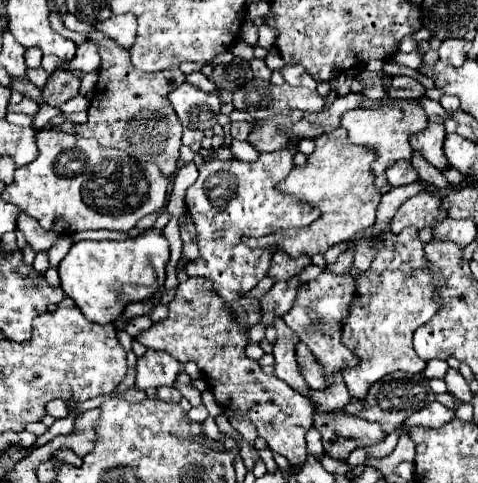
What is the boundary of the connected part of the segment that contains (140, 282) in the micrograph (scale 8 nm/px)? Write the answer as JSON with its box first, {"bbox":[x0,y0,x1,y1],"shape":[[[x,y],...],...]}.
{"bbox":[58,229,170,325],"shape":[[[148,229],[144,235],[126,241],[78,241],[70,247],[68,255],[60,261],[58,273],[60,273],[60,283],[64,293],[76,301],[82,313],[94,323],[110,325],[116,319],[120,319],[128,303],[150,299],[164,287],[168,259],[170,259],[170,249],[166,237],[154,229]]]}

